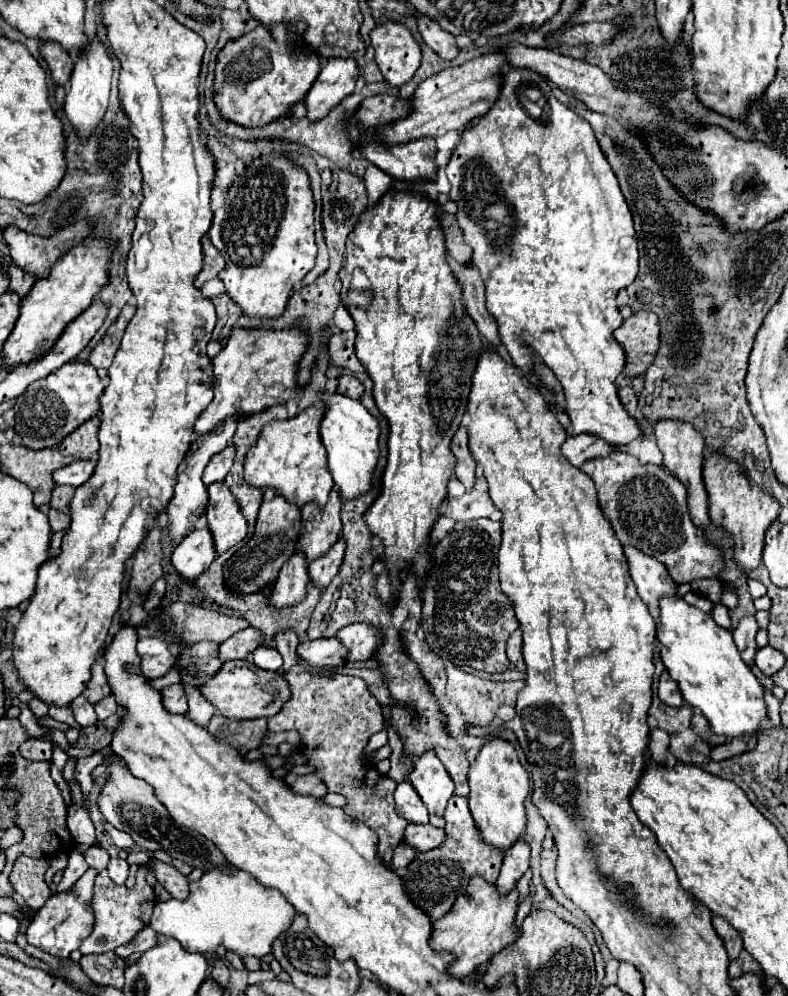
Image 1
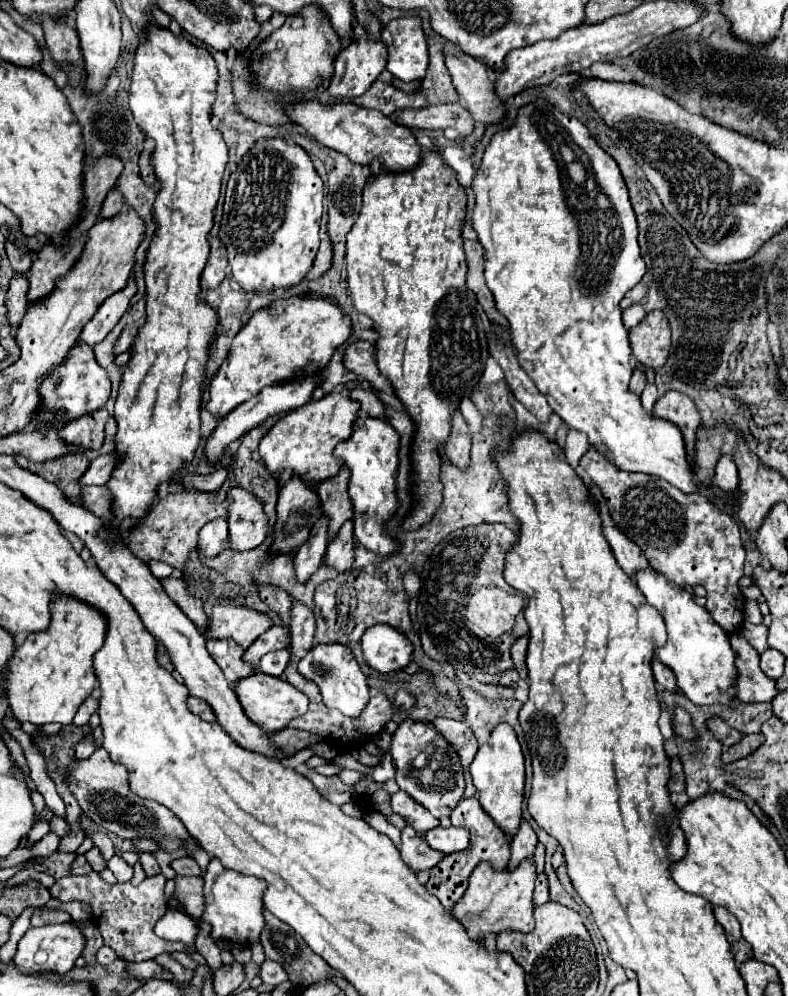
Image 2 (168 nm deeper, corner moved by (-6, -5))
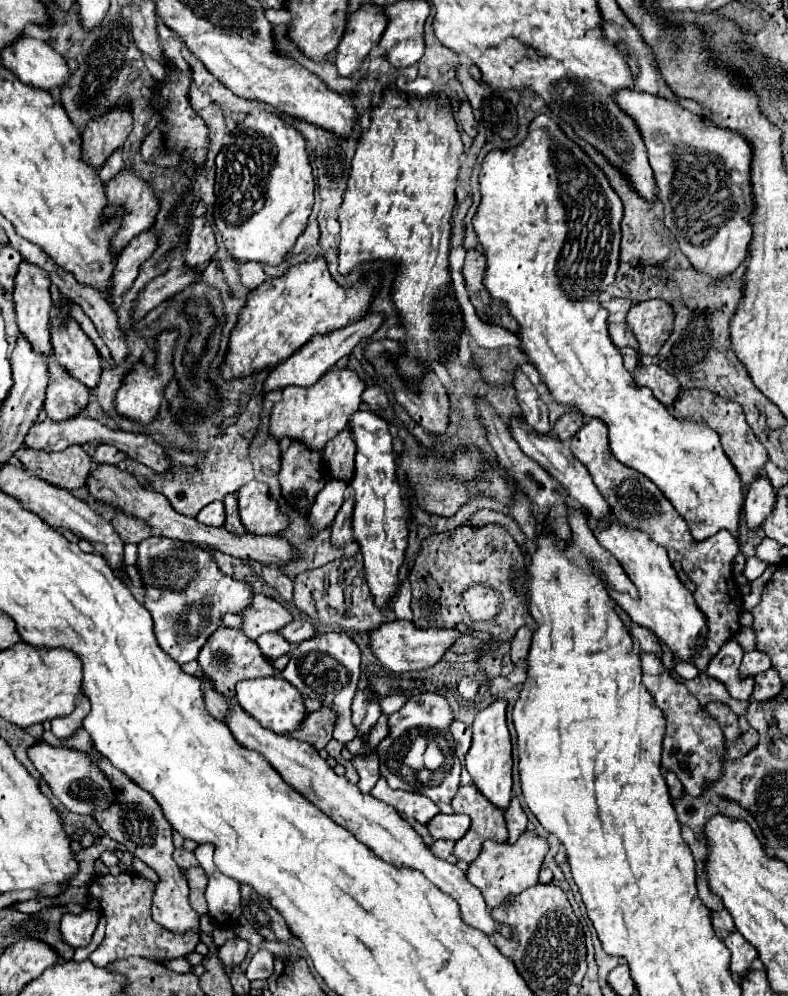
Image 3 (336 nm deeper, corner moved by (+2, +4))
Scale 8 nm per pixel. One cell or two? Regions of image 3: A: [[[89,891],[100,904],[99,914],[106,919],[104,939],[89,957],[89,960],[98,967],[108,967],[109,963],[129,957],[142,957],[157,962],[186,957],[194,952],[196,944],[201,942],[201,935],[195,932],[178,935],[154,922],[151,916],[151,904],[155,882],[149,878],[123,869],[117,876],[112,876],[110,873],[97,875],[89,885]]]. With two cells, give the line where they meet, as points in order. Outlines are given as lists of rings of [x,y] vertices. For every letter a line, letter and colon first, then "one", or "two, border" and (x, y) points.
A: one

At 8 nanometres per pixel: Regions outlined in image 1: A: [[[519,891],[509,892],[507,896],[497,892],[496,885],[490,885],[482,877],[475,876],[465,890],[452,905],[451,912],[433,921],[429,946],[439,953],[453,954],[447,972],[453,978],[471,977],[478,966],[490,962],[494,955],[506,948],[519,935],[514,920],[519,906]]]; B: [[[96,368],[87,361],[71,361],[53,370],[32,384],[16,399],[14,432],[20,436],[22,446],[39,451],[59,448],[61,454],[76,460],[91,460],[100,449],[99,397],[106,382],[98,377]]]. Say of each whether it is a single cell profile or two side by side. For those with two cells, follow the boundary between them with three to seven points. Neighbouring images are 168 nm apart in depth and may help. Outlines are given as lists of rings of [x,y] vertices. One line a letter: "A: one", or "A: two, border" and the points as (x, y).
A: one
B: two, border (98, 415), (81, 423), (62, 441), (59, 447)

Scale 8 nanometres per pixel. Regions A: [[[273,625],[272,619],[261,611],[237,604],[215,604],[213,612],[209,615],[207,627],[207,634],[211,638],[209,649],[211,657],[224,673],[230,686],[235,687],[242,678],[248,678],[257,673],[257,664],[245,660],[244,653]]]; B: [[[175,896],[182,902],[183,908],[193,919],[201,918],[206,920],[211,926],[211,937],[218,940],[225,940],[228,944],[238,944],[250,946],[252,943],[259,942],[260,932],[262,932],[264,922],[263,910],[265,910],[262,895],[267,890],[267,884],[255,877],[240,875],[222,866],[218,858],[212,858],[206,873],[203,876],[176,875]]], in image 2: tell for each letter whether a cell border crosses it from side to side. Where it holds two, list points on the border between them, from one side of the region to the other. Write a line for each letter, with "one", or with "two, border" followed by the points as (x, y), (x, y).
A: two, border (211, 638), (232, 638), (245, 649)
B: two, border (203, 876), (202, 895), (204, 910), (202, 918)

